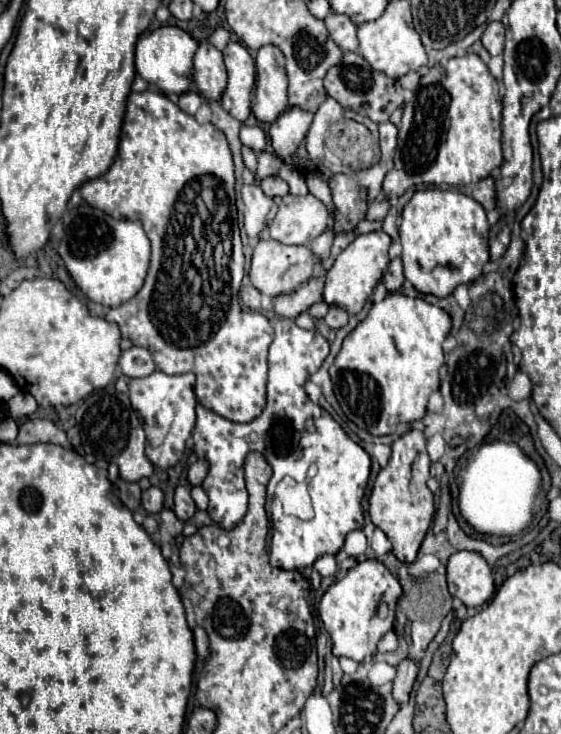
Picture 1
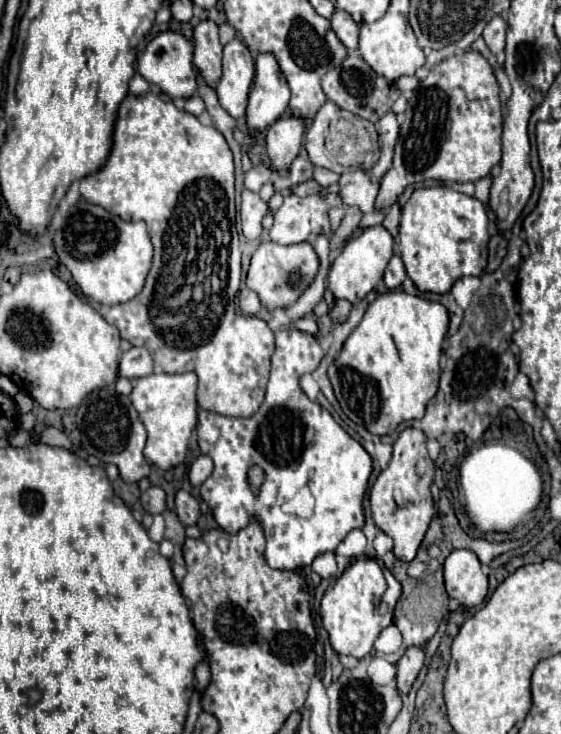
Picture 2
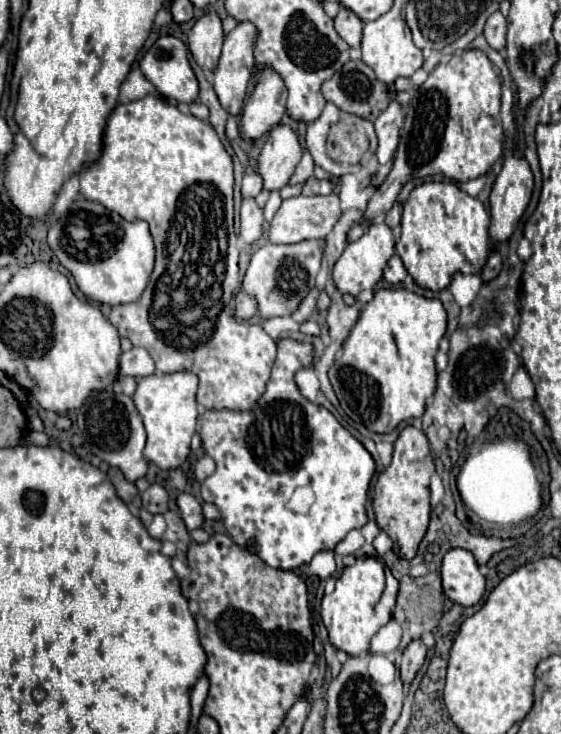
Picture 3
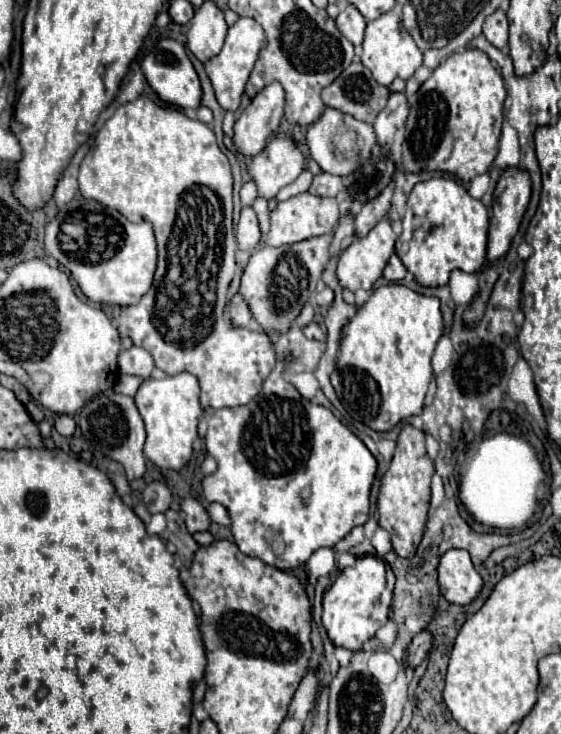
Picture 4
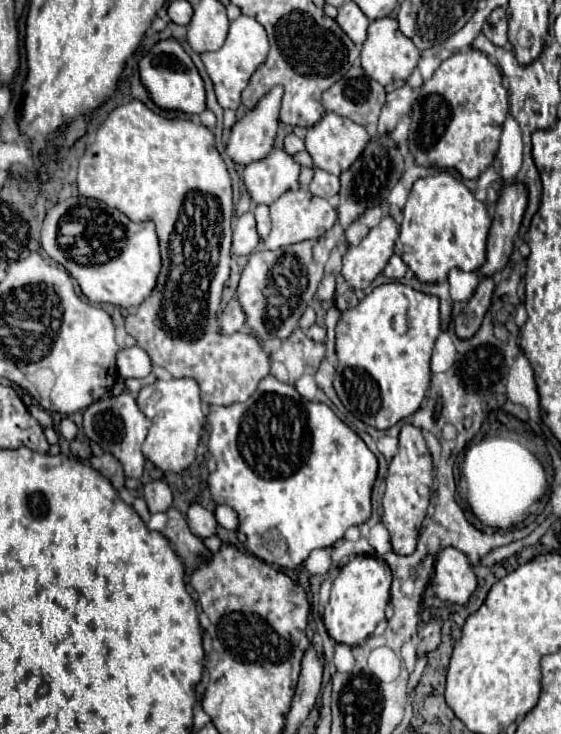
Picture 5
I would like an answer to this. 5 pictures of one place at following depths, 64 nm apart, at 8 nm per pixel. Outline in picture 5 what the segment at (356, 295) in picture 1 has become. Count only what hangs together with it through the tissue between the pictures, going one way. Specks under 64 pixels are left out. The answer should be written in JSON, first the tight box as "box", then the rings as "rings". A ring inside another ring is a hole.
{"box":[342,216,398,288],"rings":[[[384,216],[380,224],[374,226],[358,246],[348,248],[348,252],[344,254],[342,276],[346,278],[346,282],[352,288],[368,288],[392,256],[396,238],[398,226],[394,218]]]}

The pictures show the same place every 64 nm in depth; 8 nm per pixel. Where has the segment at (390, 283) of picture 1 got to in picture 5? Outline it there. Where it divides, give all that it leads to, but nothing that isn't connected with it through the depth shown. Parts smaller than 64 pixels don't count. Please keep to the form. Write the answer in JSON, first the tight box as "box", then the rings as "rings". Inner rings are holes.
{"box":[384,254,406,278],"rings":[[[392,254],[392,258],[388,260],[388,264],[386,264],[386,268],[384,268],[384,274],[388,276],[388,278],[402,278],[404,276],[404,272],[406,272],[406,264],[402,262],[402,258],[398,256],[398,254]]]}

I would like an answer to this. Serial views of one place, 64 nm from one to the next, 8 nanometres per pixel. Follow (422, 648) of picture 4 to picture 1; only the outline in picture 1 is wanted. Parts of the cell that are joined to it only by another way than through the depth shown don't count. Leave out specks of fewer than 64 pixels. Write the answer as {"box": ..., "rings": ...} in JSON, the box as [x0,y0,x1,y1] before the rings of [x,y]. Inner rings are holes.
{"box":[394,658,418,704],"rings":[[[404,658],[400,664],[398,664],[398,674],[394,678],[394,698],[398,704],[404,704],[408,702],[408,694],[412,690],[412,684],[418,676],[418,664],[410,658]]]}

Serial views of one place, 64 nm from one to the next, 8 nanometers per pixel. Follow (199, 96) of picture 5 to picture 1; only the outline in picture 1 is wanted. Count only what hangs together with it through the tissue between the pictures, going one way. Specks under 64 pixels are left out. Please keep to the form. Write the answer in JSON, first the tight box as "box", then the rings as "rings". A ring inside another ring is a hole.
{"box":[136,26,198,94],"rings":[[[162,26],[154,32],[146,32],[136,46],[136,72],[148,82],[158,86],[164,94],[186,94],[194,82],[192,56],[198,50],[198,42],[176,26]]]}

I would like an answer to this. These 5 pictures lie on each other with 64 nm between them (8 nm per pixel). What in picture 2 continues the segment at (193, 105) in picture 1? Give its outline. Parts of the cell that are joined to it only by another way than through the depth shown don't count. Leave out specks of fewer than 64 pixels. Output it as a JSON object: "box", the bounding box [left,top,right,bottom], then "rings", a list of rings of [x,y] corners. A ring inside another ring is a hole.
{"box":[186,96,206,116],"rings":[[[192,96],[192,98],[186,100],[186,112],[194,114],[194,116],[200,116],[204,110],[206,110],[206,106],[204,106],[200,96]]]}

